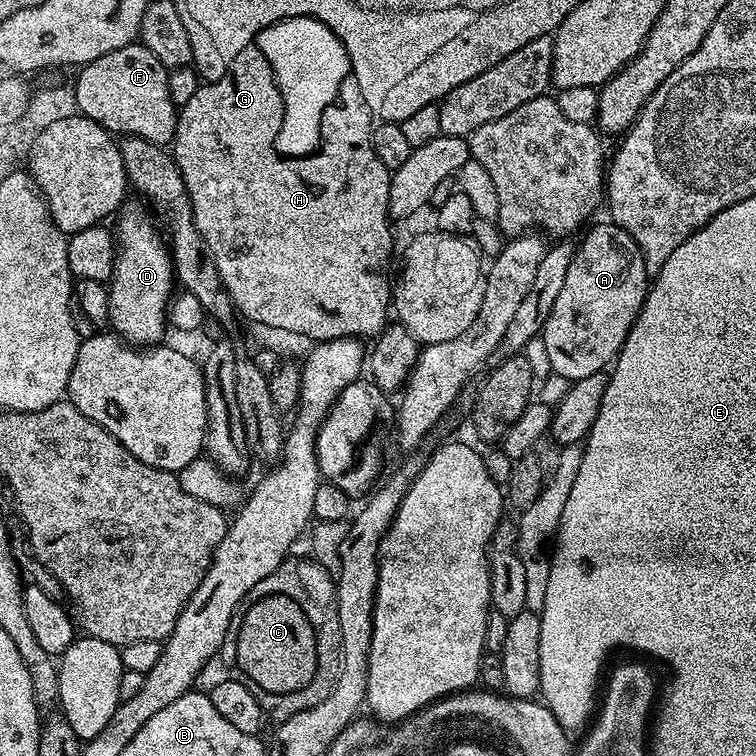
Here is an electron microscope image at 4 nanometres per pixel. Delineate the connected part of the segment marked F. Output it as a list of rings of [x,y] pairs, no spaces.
[[[133,42],[79,69],[74,83],[74,103],[79,115],[98,122],[121,137],[137,136],[161,146],[171,145],[176,133],[178,107],[171,100],[169,69],[143,42]]]

